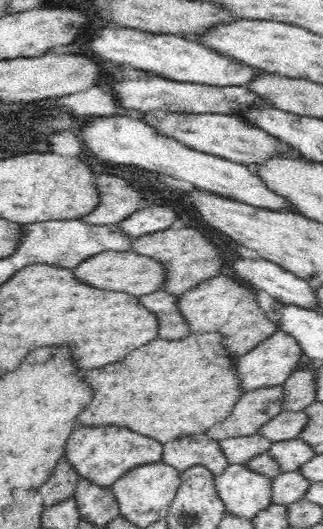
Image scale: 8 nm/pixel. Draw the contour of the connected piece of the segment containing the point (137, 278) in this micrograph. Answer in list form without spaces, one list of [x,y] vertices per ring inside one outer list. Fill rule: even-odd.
[[[108,251],[104,254],[94,255],[80,265],[74,267],[74,276],[82,282],[86,282],[101,290],[121,291],[133,296],[150,295],[154,291],[160,291],[166,270],[164,264],[146,255],[134,252]]]

